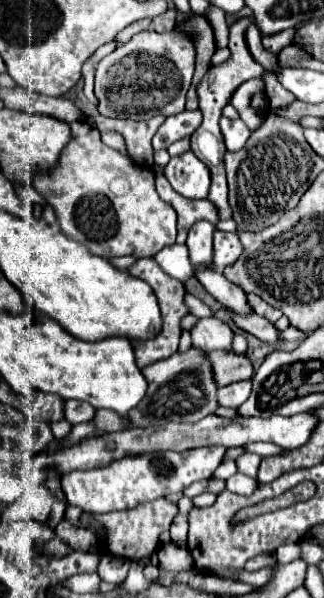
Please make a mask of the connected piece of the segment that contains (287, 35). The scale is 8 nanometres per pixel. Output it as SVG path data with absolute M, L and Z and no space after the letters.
M285 29L285 31L281 31L281 33L273 33L273 35L263 37L263 45L265 45L265 49L279 53L283 47L287 47L287 45L293 43L295 31L297 31L297 29Z

